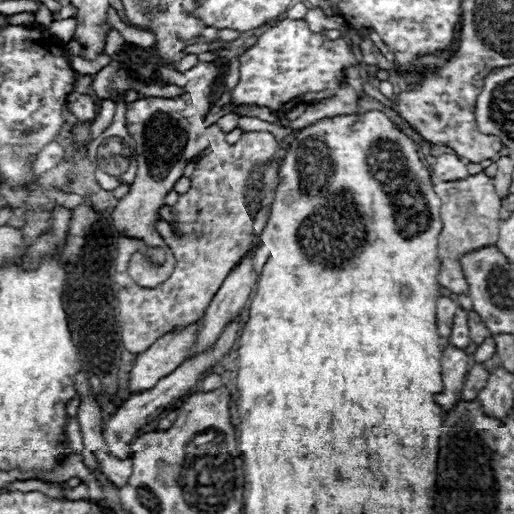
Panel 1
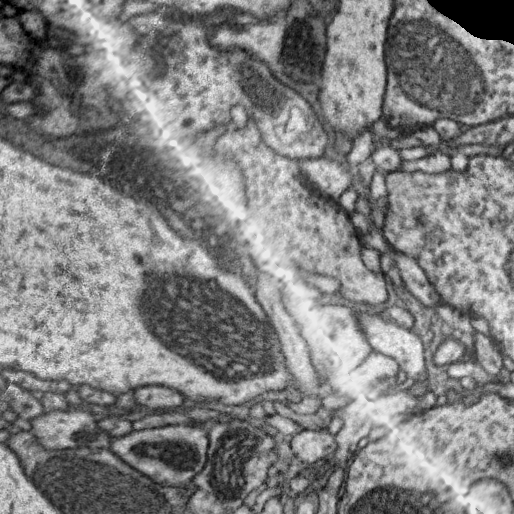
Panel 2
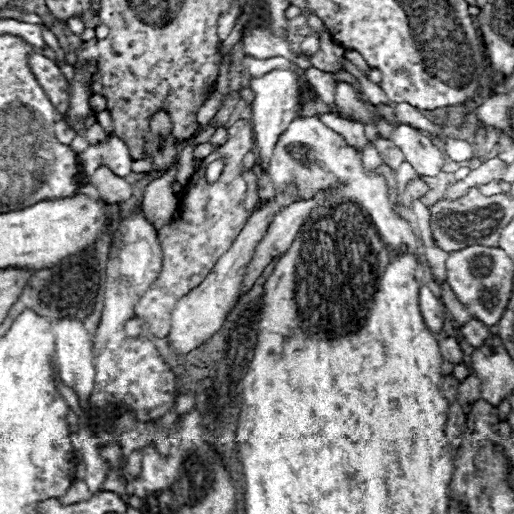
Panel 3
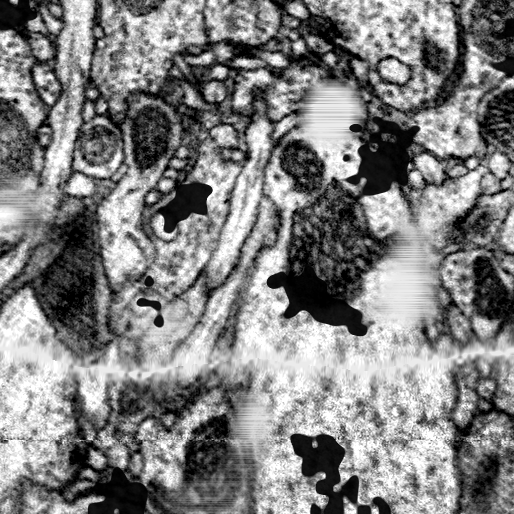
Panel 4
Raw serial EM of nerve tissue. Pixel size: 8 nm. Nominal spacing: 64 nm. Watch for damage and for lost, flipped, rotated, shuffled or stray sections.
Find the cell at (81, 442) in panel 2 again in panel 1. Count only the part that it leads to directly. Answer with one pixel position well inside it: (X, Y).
(497, 399)

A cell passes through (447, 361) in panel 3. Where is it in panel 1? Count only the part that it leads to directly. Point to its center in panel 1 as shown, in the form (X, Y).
(459, 337)

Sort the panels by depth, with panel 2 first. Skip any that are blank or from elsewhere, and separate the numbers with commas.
2, 3, 4, 1

